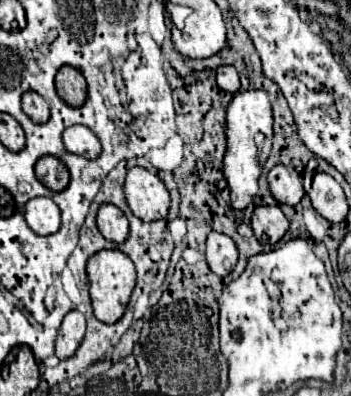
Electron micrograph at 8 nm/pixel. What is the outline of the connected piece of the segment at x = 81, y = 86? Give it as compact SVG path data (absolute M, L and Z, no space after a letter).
M63 65L57 71L55 87L57 87L59 97L71 107L81 107L85 103L85 99L87 99L85 77L77 69L73 69L69 65Z

